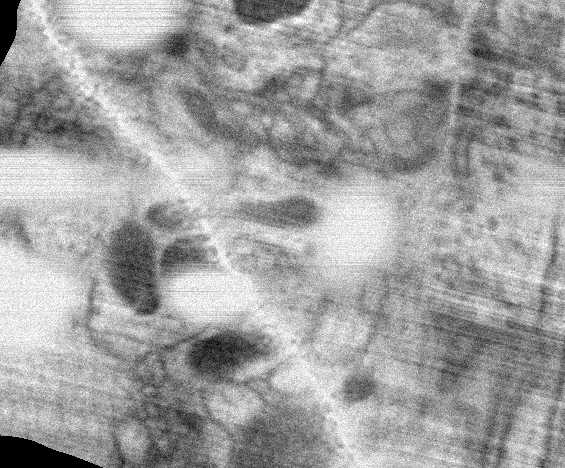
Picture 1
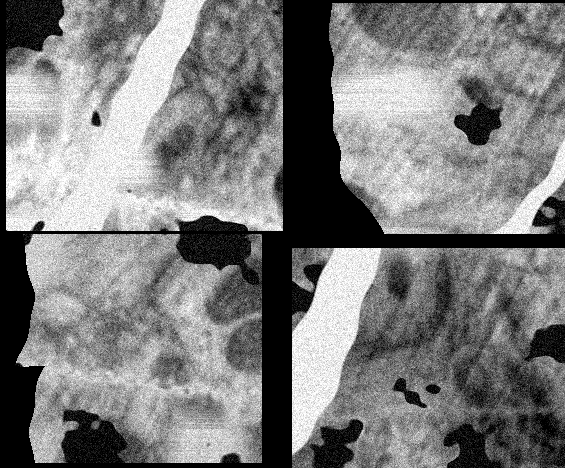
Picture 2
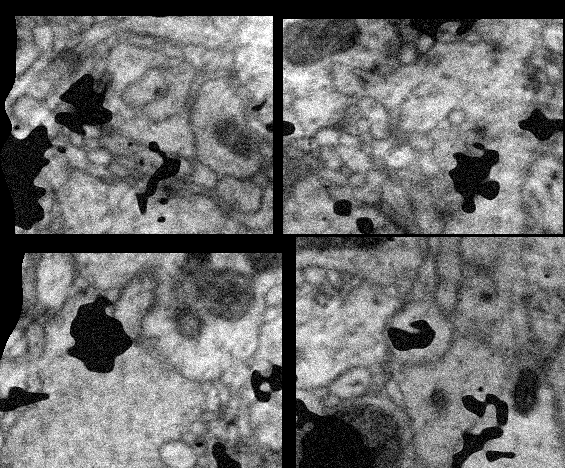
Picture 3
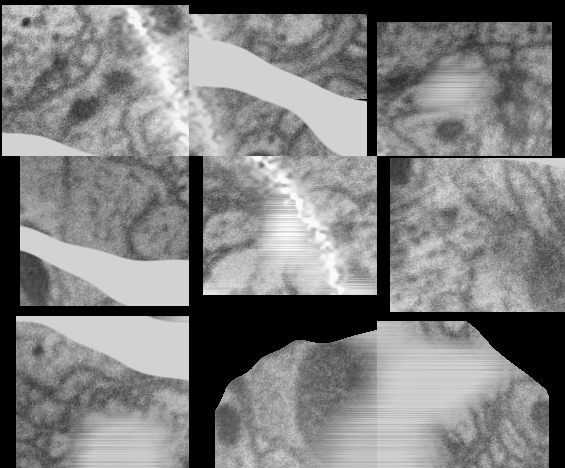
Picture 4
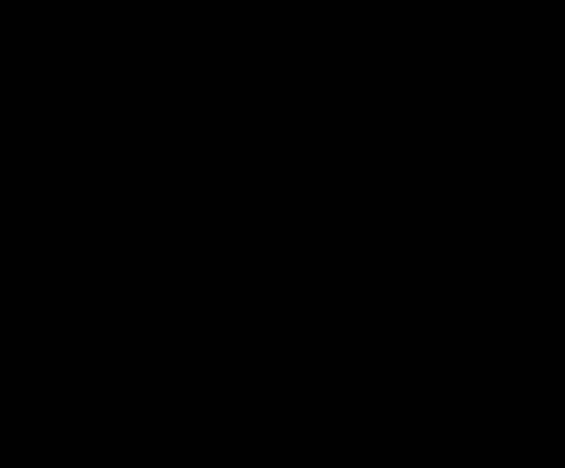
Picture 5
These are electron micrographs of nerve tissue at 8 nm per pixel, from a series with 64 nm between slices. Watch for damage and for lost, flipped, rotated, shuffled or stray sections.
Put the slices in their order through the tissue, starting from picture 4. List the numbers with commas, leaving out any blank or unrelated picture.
4, 3, 1, 2

